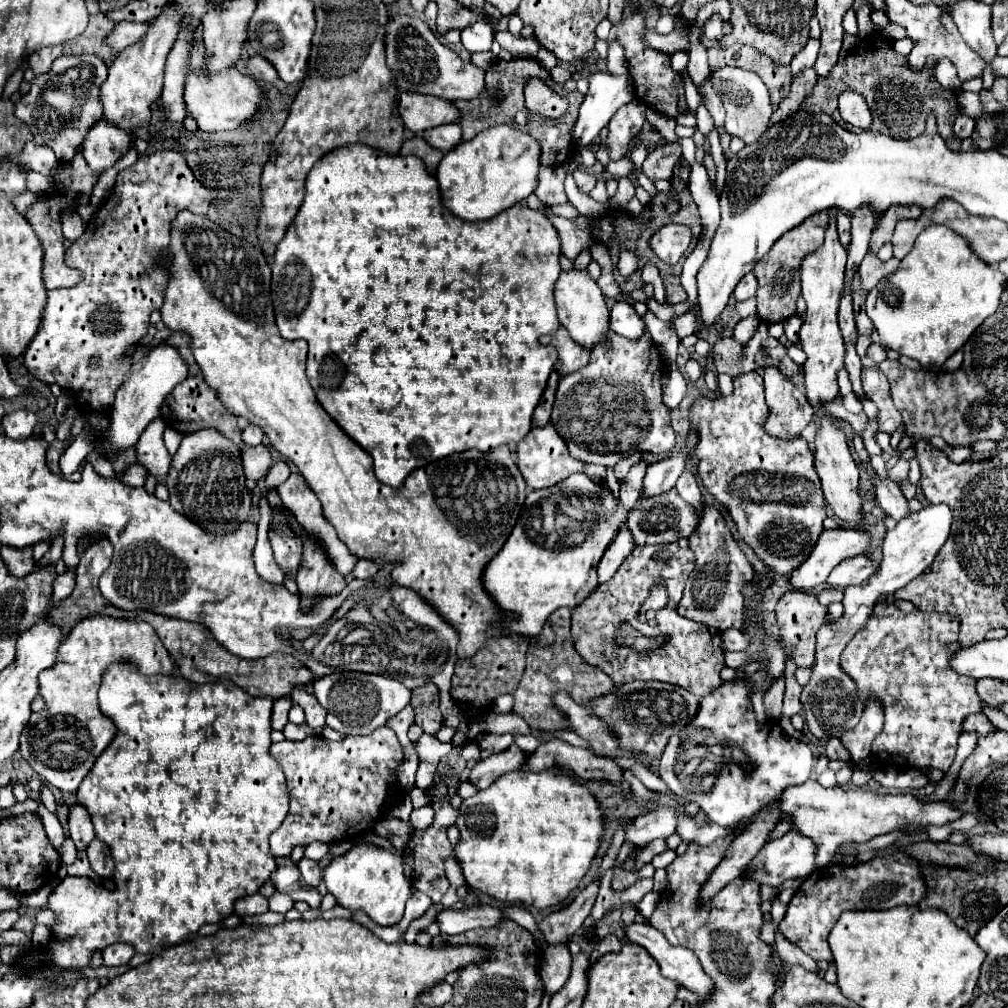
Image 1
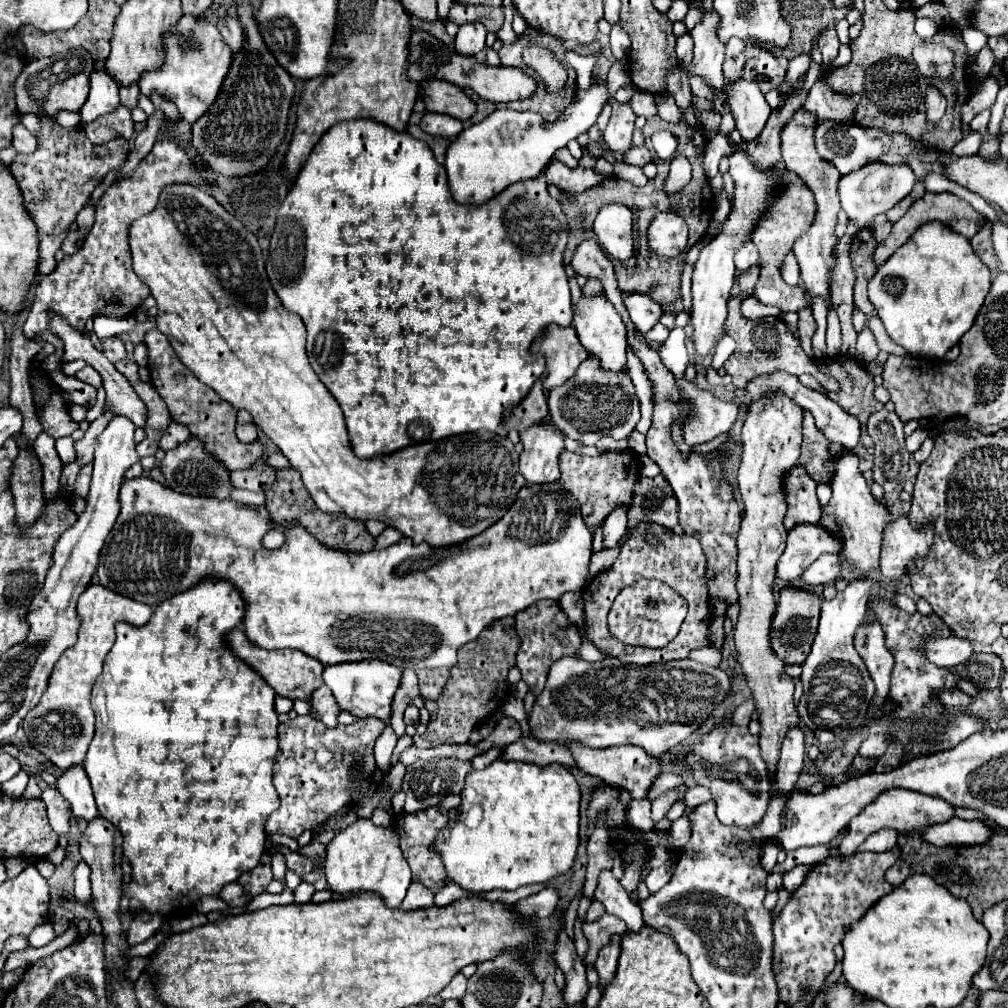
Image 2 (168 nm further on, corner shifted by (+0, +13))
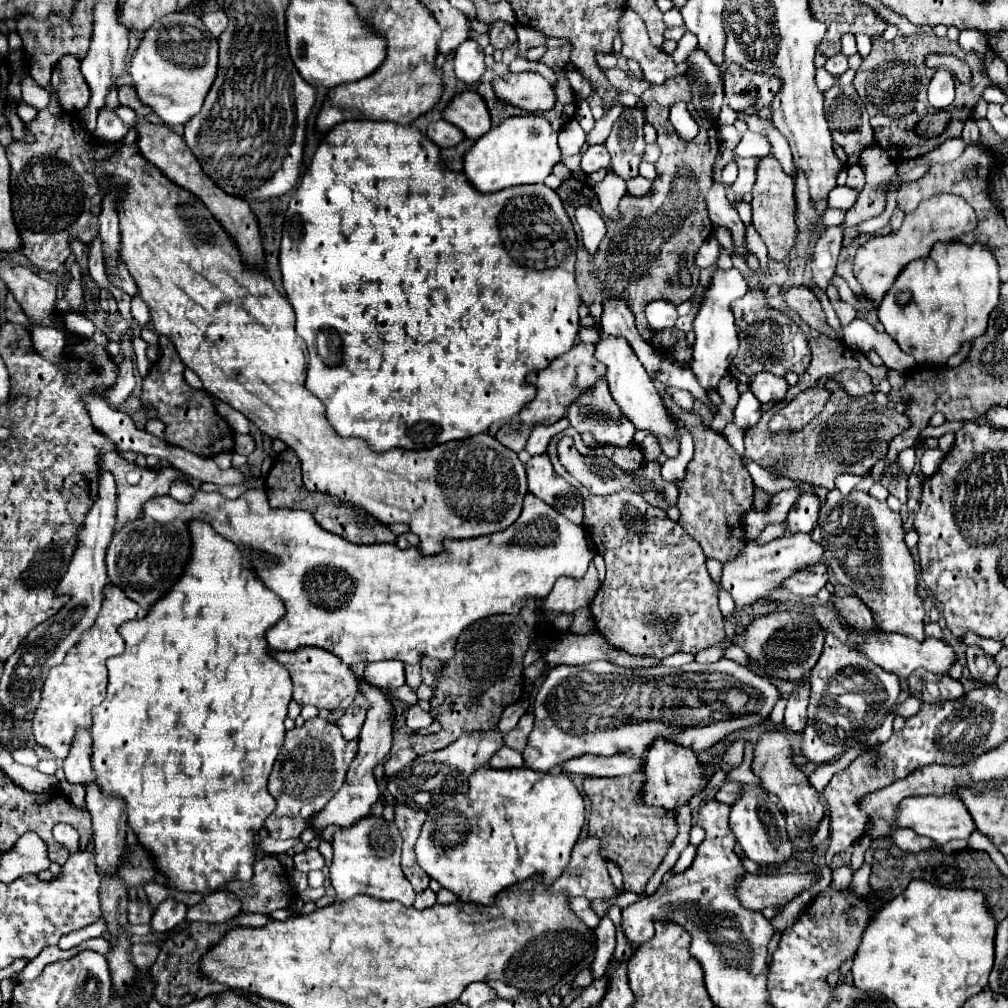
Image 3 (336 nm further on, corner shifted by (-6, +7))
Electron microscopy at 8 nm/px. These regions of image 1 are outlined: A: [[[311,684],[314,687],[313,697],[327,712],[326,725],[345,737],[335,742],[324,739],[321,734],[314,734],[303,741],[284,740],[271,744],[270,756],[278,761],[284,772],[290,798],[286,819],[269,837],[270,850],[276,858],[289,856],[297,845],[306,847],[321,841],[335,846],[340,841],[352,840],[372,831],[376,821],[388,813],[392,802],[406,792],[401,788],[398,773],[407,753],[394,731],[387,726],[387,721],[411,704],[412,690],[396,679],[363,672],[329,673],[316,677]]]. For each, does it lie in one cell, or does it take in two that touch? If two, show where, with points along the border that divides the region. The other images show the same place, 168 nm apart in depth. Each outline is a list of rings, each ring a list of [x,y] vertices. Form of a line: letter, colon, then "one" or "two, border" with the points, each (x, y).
A: two, border (386, 726), (378, 726), (370, 733), (364, 735), (345, 736)

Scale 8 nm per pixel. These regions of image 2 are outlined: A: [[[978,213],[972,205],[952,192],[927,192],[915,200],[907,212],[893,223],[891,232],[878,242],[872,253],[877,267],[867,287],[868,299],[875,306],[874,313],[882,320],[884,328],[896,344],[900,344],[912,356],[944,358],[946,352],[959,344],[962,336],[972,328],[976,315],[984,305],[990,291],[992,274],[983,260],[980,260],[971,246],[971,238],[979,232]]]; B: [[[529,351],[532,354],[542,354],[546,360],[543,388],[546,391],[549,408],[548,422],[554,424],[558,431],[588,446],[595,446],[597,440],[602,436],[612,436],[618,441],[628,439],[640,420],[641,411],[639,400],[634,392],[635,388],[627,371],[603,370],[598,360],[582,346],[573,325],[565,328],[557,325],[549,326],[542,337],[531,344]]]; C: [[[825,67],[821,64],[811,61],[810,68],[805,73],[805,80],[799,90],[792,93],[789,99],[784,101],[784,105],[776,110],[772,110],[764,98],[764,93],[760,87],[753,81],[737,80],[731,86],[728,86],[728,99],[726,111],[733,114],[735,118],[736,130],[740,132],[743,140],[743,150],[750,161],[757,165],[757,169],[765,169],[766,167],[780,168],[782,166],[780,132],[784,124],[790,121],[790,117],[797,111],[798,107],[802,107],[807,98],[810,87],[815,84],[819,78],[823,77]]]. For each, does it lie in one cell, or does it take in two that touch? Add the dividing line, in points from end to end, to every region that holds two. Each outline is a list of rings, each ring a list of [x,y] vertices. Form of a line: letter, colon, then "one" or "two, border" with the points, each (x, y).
A: two, border (969, 240), (964, 235), (953, 231), (939, 221), (926, 221), (877, 267)
B: two, border (590, 354), (574, 371), (572, 376), (546, 392)
C: two, border (772, 110), (759, 137), (744, 144)

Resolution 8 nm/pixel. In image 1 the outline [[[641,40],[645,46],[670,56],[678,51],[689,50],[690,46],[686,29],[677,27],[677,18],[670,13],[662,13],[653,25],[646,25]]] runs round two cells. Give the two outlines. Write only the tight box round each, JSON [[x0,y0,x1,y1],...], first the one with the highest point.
[[653,13,677,35],[641,25,689,56]]

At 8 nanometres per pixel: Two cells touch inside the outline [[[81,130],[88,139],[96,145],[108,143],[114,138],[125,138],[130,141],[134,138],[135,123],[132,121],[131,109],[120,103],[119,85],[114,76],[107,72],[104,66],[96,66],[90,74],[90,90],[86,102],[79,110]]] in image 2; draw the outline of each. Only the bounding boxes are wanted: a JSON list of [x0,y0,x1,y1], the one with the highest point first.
[[80,66,120,126],[81,105,135,145]]

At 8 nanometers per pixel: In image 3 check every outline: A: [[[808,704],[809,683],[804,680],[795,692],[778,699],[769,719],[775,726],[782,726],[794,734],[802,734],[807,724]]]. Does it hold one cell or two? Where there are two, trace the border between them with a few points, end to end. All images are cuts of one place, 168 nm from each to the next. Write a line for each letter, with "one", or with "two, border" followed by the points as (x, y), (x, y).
A: two, border (786, 696), (784, 711), (782, 725)

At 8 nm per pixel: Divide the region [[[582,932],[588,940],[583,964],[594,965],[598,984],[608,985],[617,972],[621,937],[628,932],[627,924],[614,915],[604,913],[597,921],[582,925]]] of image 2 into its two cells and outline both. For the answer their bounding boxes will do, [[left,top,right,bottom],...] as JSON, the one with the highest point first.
[[582,913,628,965],[594,936,621,986]]

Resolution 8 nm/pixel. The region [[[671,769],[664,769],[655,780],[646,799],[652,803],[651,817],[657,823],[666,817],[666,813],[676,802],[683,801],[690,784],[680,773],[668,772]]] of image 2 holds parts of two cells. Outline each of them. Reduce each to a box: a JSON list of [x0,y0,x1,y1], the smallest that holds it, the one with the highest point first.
[[646,769,686,802],[652,781,690,823]]

